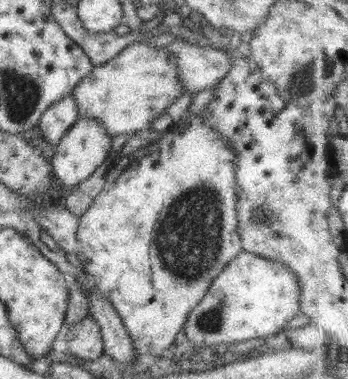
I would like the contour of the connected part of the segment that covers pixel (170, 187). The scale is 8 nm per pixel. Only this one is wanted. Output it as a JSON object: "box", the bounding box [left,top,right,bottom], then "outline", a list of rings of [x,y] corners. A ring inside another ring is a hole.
{"box":[76,111,242,360],"outline":[[[202,111],[192,119],[186,119],[186,121],[178,123],[174,128],[166,131],[160,139],[154,140],[128,155],[115,158],[112,167],[105,176],[106,184],[104,188],[94,198],[90,208],[79,217],[76,236],[79,240],[81,251],[77,254],[78,260],[82,264],[82,268],[84,268],[84,273],[94,280],[94,288],[102,291],[104,297],[112,303],[116,313],[120,314],[120,319],[122,319],[126,333],[132,342],[132,348],[134,348],[135,360],[149,354],[162,357],[162,353],[175,344],[176,335],[182,330],[190,312],[200,304],[204,294],[210,290],[210,286],[216,280],[216,276],[224,270],[228,262],[242,252],[241,238],[236,232],[238,218],[236,218],[237,184],[236,174],[234,174],[235,160],[234,151],[227,146],[227,142],[221,137],[221,134],[217,134],[217,130],[207,122],[207,116]]]}

